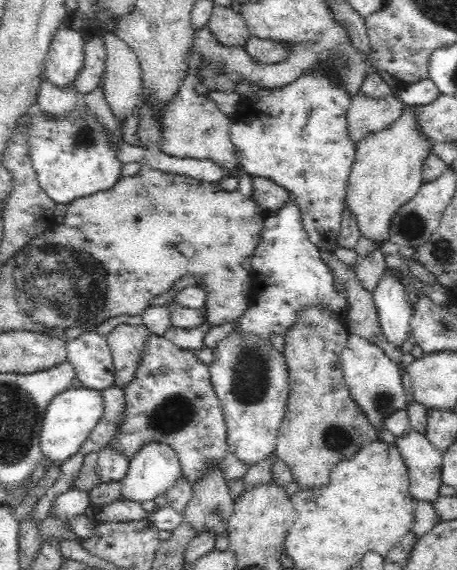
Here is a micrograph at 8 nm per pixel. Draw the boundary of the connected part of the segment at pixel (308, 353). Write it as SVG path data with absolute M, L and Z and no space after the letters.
M311 305L296 315L295 323L284 335L285 361L289 372L289 397L278 430L274 453L287 465L292 481L301 489L307 489L307 485L327 485L333 467L345 457L351 457L351 453L358 452L364 445L379 439L376 429L367 422L367 417L359 410L359 405L351 400L343 380L340 357L350 336L345 325L345 322L339 322L337 314L331 313L329 308Z

